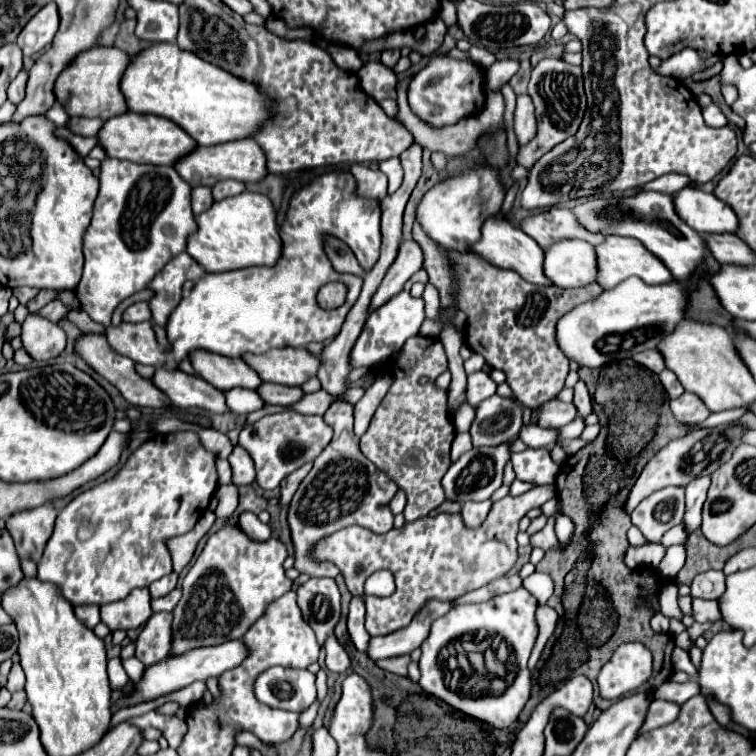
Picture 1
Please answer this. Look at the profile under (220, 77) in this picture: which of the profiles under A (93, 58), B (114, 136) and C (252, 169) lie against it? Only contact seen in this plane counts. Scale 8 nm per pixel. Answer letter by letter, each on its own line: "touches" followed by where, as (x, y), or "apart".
A: touches (120, 84)
B: touches (169, 120)
C: touches (224, 142)

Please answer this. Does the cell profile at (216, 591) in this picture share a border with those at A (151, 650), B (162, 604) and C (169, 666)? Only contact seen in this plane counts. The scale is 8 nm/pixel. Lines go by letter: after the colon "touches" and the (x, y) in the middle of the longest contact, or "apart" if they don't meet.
A: touches (171, 634)
B: touches (178, 600)
C: touches (206, 646)

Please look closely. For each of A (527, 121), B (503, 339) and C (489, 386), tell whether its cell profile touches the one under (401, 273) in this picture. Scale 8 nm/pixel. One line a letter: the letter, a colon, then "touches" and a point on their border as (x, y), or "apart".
A: apart
B: touches (422, 250)
C: apart

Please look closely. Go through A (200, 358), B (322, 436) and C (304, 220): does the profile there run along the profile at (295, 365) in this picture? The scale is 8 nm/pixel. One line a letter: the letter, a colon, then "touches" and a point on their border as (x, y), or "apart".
A: touches (253, 369)
B: apart
C: touches (272, 348)

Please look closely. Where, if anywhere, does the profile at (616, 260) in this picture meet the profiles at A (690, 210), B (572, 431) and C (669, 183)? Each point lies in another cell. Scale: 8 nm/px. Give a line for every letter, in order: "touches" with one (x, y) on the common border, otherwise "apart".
A: apart
B: apart
C: apart

